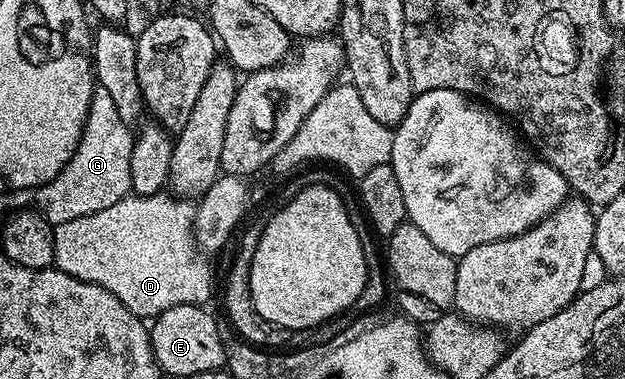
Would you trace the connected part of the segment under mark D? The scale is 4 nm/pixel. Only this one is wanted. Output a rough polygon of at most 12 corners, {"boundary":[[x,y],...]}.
{"boundary":[[128,195],[54,226],[54,268],[133,315],[206,306],[195,205]]}

